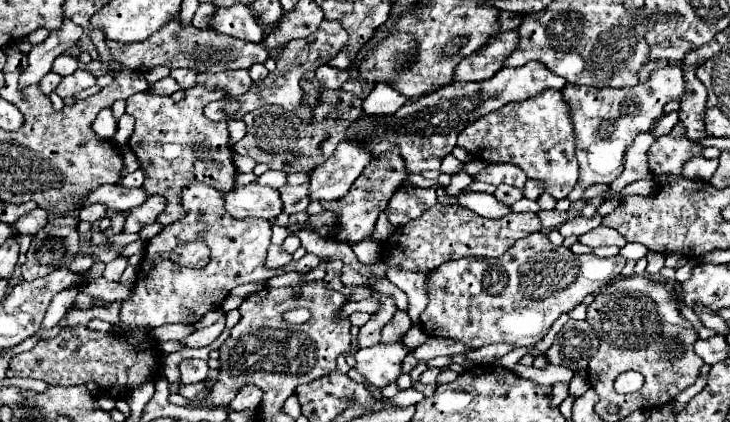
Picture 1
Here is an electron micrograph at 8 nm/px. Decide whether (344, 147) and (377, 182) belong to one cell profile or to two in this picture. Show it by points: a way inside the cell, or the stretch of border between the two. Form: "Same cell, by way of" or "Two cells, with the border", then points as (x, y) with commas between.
Two cells, with the border (322, 202), (338, 200), (340, 197), (343, 197), (350, 190), (354, 181), (361, 177), (362, 171), (374, 159)

